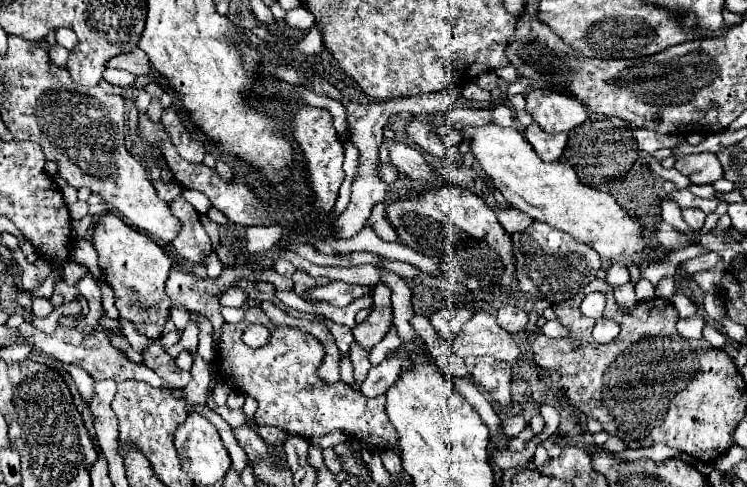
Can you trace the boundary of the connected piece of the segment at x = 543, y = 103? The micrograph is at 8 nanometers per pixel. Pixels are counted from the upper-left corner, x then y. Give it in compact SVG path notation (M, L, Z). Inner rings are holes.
M533 89L525 95L525 111L545 133L565 133L587 119L587 109L575 97L551 89Z

